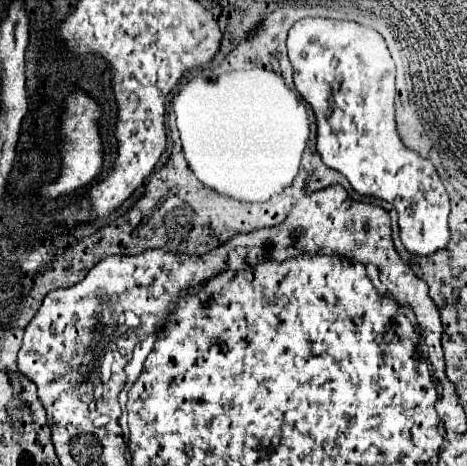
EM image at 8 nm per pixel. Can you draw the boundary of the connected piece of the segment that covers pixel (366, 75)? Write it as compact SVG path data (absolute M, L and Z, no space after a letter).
M304 18L288 32L288 58L294 68L294 86L312 106L318 126L318 154L322 162L342 172L358 194L376 196L396 206L400 216L400 240L404 248L418 256L434 254L450 242L448 214L450 200L436 168L430 160L408 150L398 138L394 120L394 60L384 38L366 26L330 18Z

